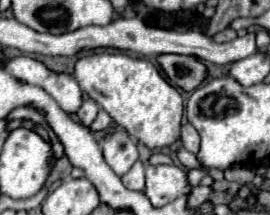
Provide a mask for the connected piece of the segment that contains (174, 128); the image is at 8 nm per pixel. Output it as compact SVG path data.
M98 53L76 63L76 81L80 89L94 99L116 125L122 125L128 135L150 149L170 147L180 139L184 117L182 95L166 83L160 71L144 59L132 59L122 53Z

